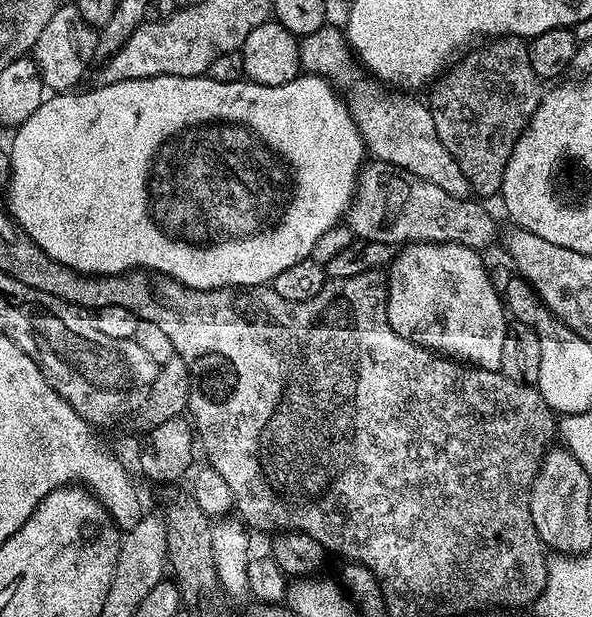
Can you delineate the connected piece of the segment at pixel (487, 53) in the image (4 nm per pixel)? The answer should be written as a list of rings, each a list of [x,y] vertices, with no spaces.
[[[518,36],[496,38],[475,49],[463,56],[468,58],[460,57],[446,73],[435,79],[430,87],[429,105],[433,124],[437,124],[437,136],[441,136],[441,144],[445,144],[449,156],[453,156],[461,172],[465,172],[472,191],[480,199],[487,200],[490,194],[498,195],[502,191],[503,173],[509,156],[533,112],[537,112],[539,107],[541,80],[537,72],[533,72],[533,64],[529,64],[527,42]]]

